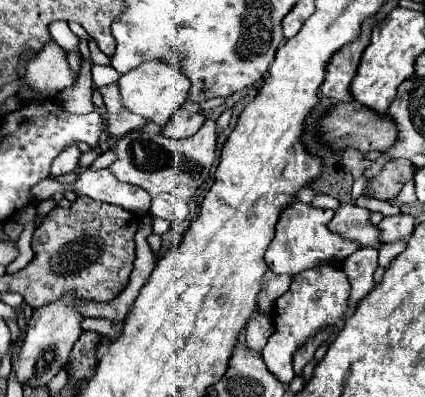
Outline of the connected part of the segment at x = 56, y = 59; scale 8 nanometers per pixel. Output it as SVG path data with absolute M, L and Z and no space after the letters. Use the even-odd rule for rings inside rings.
M46 44L44 50L40 50L28 64L26 64L26 82L30 88L34 88L36 100L50 100L56 92L76 84L76 78L70 72L70 66L66 62L66 52L56 44Z

